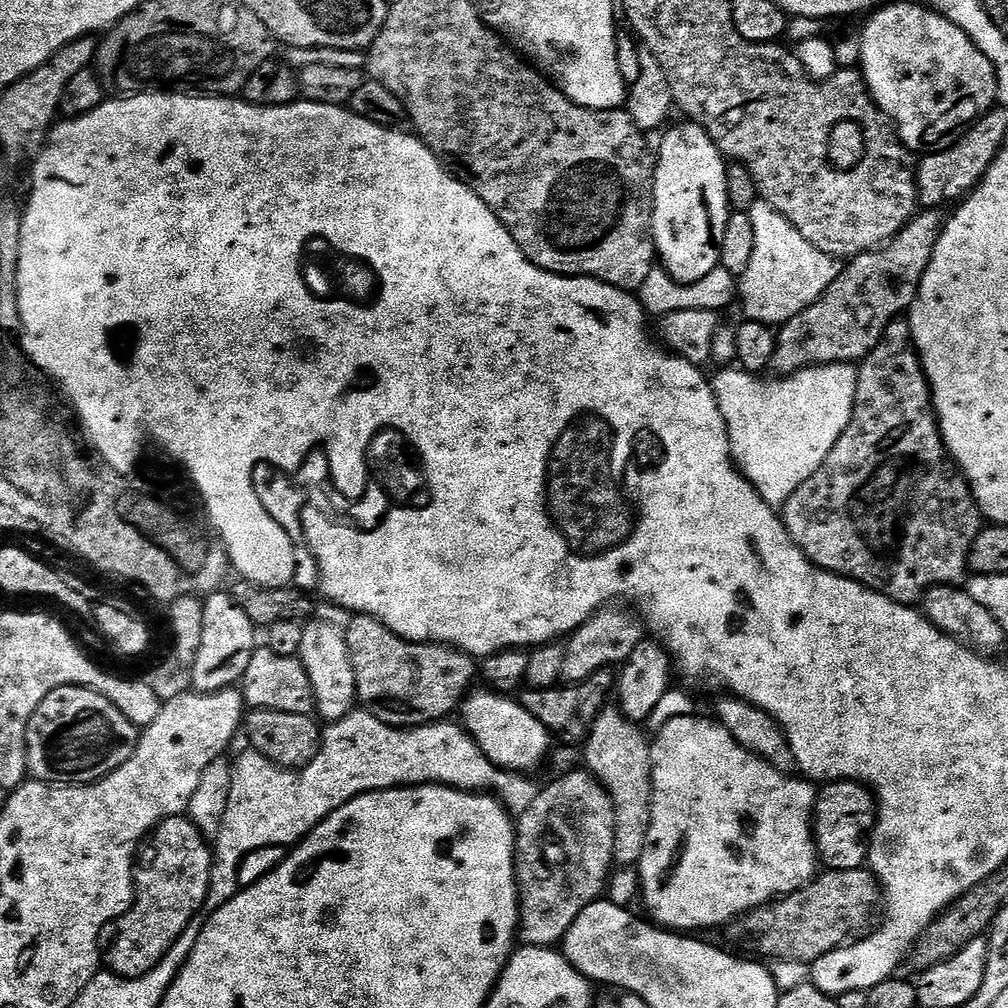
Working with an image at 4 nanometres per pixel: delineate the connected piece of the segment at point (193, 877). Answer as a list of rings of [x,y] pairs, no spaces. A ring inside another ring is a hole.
[[[171,816],[153,829],[147,847],[139,849],[137,863],[133,867],[136,896],[132,908],[120,917],[116,926],[118,936],[112,944],[109,958],[108,955],[106,958],[111,971],[118,976],[133,980],[142,978],[150,974],[150,970],[154,970],[156,963],[169,952],[170,946],[176,944],[178,938],[185,932],[186,926],[203,911],[209,886],[212,884],[213,859],[214,852],[209,841],[189,817]]]

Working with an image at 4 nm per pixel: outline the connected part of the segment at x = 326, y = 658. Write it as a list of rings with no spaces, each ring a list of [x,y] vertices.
[[[309,619],[304,624],[302,650],[298,658],[306,666],[306,674],[310,674],[310,686],[314,690],[319,719],[335,722],[346,718],[357,707],[354,666],[350,662],[350,650],[344,637],[344,628],[331,624],[328,620],[316,619]]]

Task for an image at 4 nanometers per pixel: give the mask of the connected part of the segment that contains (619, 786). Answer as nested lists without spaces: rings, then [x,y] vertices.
[[[606,706],[600,711],[588,739],[582,745],[587,771],[596,777],[614,802],[616,811],[616,829],[614,830],[613,861],[617,865],[639,865],[642,854],[646,850],[646,834],[650,830],[650,814],[652,813],[652,746],[649,737],[644,737],[645,729],[632,720],[628,720],[619,707]]]

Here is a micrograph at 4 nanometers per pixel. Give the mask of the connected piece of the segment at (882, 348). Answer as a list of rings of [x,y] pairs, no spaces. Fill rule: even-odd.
[[[907,318],[892,320],[890,326],[886,326],[886,334],[882,334],[880,344],[874,346],[874,350],[865,360],[859,361],[856,401],[850,422],[838,438],[834,450],[826,454],[826,462],[822,462],[822,466],[818,466],[815,474],[806,478],[806,482],[802,482],[802,486],[798,486],[794,494],[790,494],[790,498],[784,503],[782,509],[782,519],[790,538],[807,554],[816,567],[824,568],[828,572],[837,572],[840,576],[848,577],[849,580],[856,580],[900,604],[915,605],[929,588],[934,588],[937,584],[960,586],[965,583],[970,572],[968,555],[974,546],[974,538],[978,538],[980,533],[982,517],[963,472],[957,468],[956,461],[944,445],[940,423],[936,420],[936,409],[932,407],[932,388],[928,384],[924,368],[920,365],[920,355],[916,352]]]

